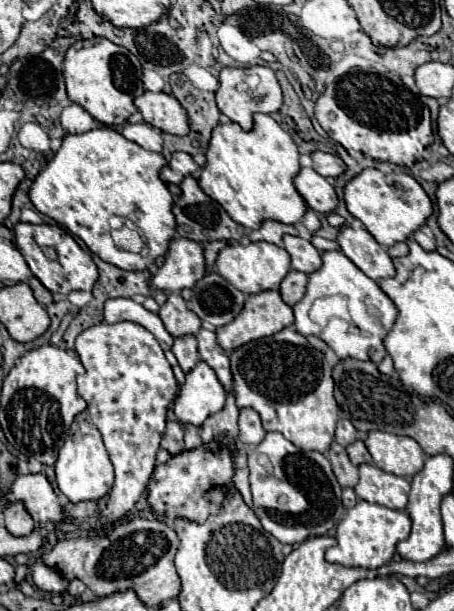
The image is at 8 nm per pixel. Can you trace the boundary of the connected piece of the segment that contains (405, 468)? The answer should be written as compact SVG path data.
M375 430L365 436L365 444L377 468L403 478L411 478L413 474L417 474L427 458L421 446L409 436Z

